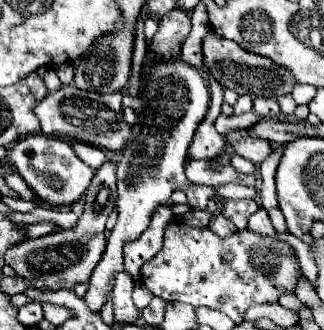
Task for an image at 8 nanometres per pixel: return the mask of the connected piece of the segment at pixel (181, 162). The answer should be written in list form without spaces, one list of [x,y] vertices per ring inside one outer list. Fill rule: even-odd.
[[[175,56],[171,60],[145,64],[141,100],[145,102],[145,108],[137,114],[141,120],[139,136],[135,142],[127,144],[127,148],[123,150],[123,158],[117,164],[119,218],[115,228],[111,230],[111,238],[107,240],[109,246],[105,248],[101,262],[89,278],[89,290],[85,294],[85,304],[93,312],[101,312],[109,292],[113,290],[115,276],[125,270],[123,246],[143,234],[155,208],[169,202],[175,190],[189,188],[189,180],[185,178],[187,148],[197,126],[203,122],[209,110],[211,90],[195,66],[181,60],[181,56]]]

